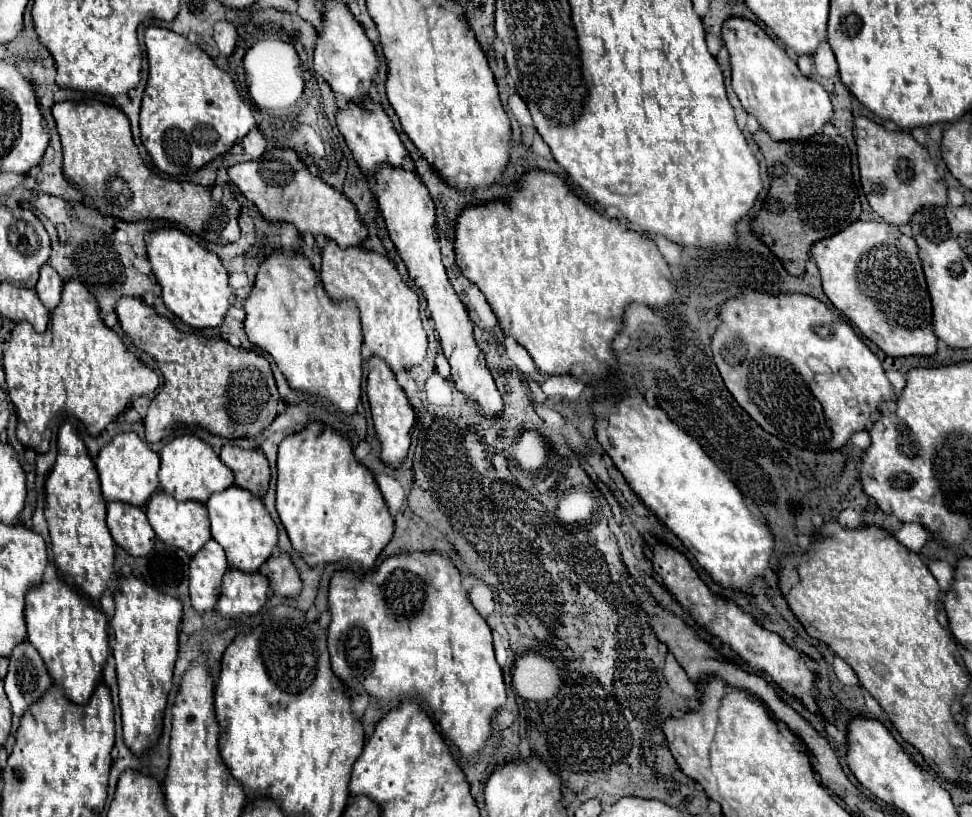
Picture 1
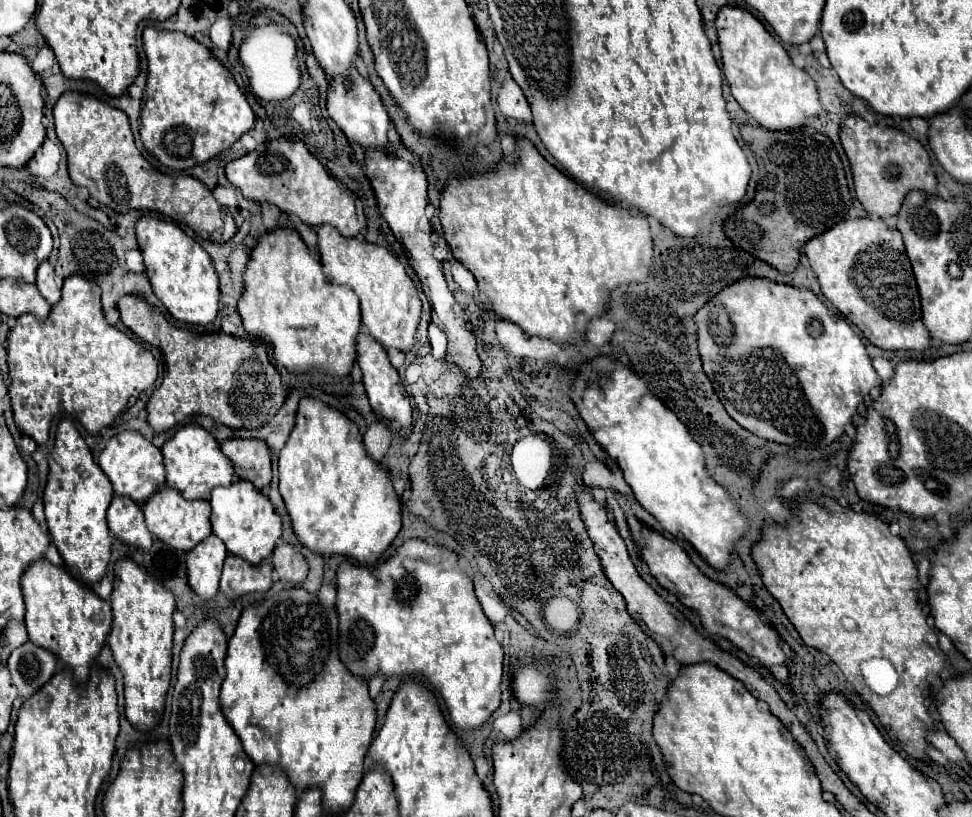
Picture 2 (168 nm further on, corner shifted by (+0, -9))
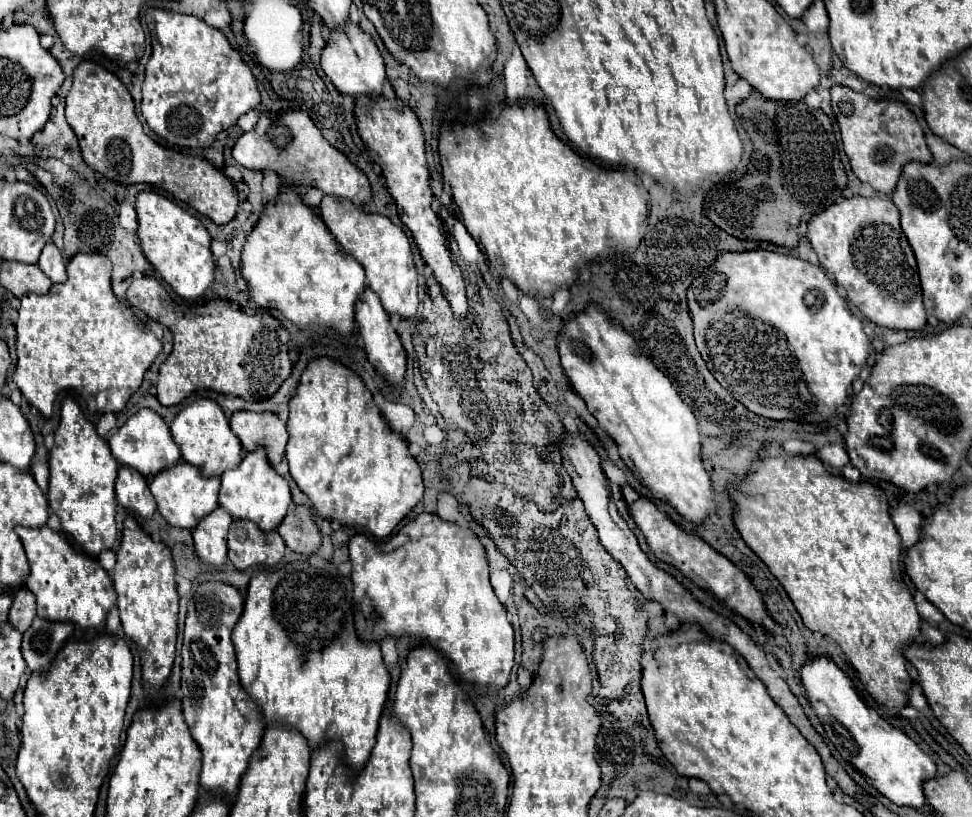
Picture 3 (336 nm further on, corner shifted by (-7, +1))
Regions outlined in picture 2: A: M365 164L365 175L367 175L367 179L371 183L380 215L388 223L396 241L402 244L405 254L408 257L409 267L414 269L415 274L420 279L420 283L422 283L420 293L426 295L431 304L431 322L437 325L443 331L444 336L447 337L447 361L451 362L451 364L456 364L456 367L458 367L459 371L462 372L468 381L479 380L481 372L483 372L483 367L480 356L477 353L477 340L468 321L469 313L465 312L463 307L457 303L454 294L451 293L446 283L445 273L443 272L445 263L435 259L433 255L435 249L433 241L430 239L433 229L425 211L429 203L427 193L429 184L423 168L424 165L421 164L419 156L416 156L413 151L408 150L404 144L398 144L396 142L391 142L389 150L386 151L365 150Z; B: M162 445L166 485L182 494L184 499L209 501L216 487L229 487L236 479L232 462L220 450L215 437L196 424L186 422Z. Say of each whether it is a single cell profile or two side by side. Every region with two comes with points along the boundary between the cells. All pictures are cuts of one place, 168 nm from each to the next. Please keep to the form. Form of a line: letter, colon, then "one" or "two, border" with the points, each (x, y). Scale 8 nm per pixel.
A: one
B: one

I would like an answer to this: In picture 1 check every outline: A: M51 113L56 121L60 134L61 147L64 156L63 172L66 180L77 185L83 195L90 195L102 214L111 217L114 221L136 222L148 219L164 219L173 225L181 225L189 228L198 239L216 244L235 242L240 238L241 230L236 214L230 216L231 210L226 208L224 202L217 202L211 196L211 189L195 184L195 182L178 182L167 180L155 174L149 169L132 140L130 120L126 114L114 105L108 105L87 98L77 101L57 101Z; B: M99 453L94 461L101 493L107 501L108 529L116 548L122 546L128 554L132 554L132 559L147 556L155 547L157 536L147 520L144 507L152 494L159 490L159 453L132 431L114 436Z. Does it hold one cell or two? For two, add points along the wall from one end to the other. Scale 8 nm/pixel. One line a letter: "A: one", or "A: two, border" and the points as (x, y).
A: one
B: two, border (107, 502), (119, 500), (143, 508)

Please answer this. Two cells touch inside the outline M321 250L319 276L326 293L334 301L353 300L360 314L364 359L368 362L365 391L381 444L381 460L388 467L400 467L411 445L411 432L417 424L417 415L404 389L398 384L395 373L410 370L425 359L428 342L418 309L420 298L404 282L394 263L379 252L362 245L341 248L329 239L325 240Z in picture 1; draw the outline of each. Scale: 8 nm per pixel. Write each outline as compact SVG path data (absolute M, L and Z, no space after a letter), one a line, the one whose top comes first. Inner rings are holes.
M325 240L321 249L319 276L326 293L334 301L353 300L356 303L363 330L364 359L382 358L394 373L420 365L426 356L428 342L420 319L420 298L404 282L394 263L379 252L362 245L341 248Z
M370 357L368 362L368 385L365 391L372 408L372 419L377 438L381 444L381 460L388 467L400 467L408 454L411 432L417 424L414 407L406 397L404 389L398 384L395 373L382 358Z

